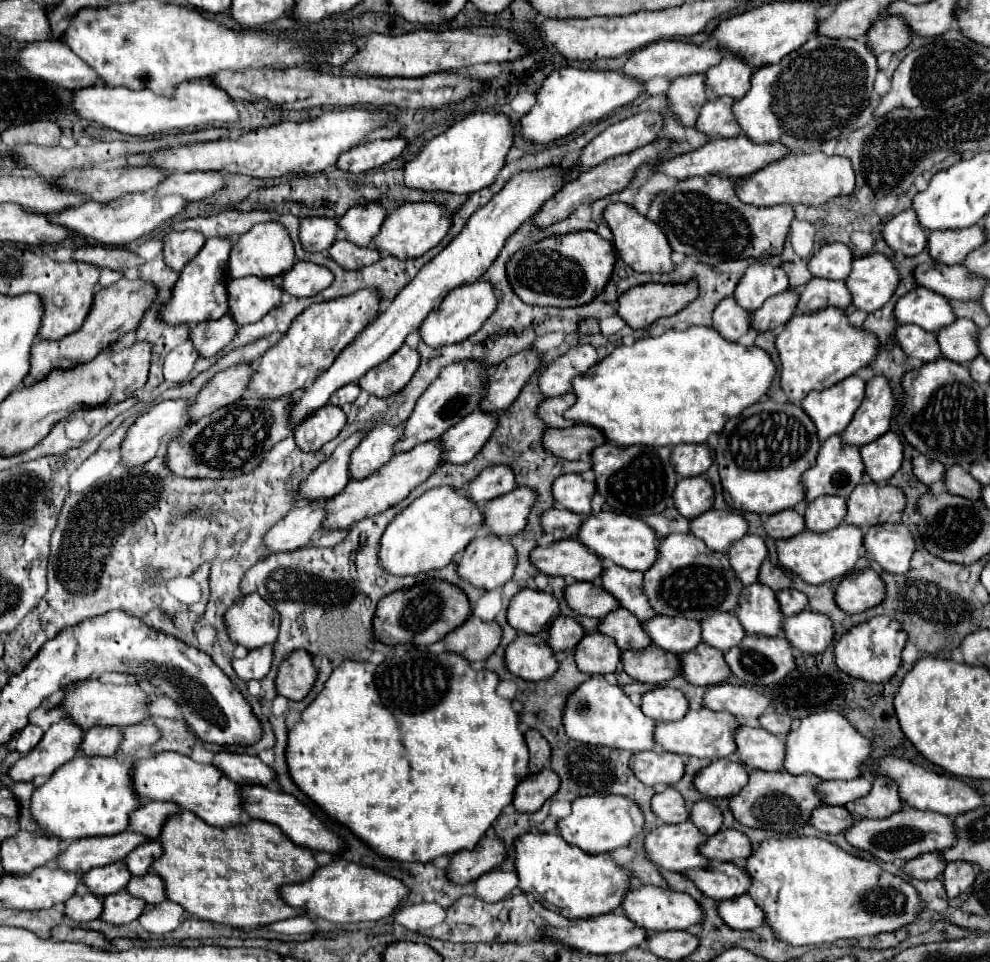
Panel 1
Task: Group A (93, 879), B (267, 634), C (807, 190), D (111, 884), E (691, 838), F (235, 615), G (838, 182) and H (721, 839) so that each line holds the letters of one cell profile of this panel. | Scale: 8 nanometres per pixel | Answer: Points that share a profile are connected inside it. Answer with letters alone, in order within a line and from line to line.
A D
B F
C G
E
H

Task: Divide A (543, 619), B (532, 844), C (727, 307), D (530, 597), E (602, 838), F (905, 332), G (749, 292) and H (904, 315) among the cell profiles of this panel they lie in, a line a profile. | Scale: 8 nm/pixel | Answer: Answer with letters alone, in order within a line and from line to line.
A D
B
C
E
F
G
H

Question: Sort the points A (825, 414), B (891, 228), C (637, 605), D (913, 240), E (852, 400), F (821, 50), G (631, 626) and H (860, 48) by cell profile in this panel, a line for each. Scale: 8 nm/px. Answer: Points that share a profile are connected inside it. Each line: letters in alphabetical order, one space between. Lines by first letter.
A E
B D
C
F H
G

